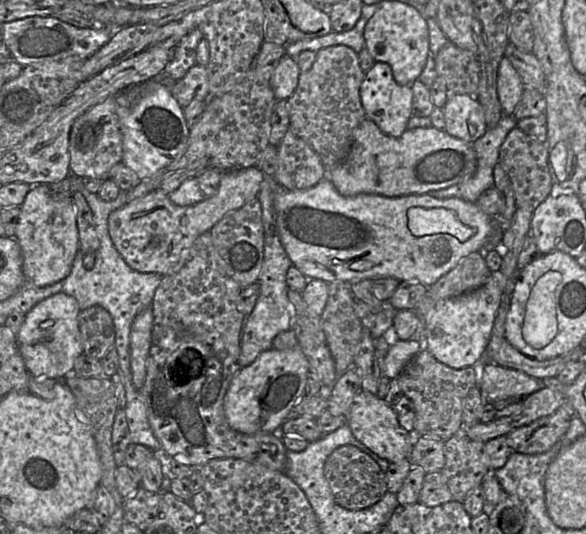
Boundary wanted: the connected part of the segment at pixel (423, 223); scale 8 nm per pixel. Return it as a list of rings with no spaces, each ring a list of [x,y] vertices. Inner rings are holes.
[[[412,207],[407,215],[409,230],[416,237],[447,233],[464,242],[474,234],[474,230],[462,225],[453,212],[442,208]]]

